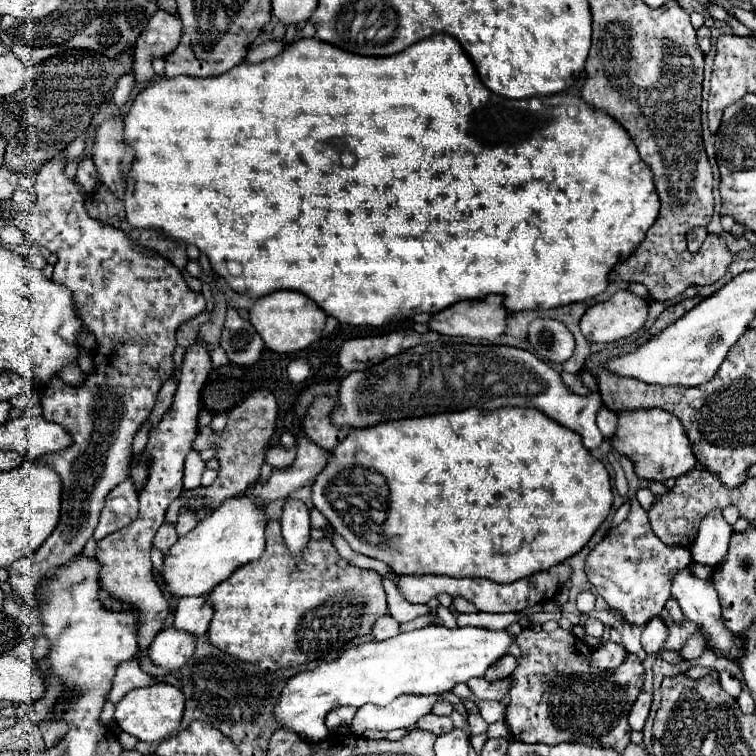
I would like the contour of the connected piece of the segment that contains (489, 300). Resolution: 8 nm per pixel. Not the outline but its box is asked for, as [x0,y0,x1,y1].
[429,294,509,342]

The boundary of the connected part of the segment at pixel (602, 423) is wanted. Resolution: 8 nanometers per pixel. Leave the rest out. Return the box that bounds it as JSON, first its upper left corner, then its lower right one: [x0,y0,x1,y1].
[596,406,618,438]

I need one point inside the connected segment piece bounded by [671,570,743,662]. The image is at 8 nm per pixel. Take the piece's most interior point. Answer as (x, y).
(699, 602)

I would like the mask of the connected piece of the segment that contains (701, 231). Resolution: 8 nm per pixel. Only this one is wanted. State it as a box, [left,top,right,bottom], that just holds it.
[687,228,707,252]

